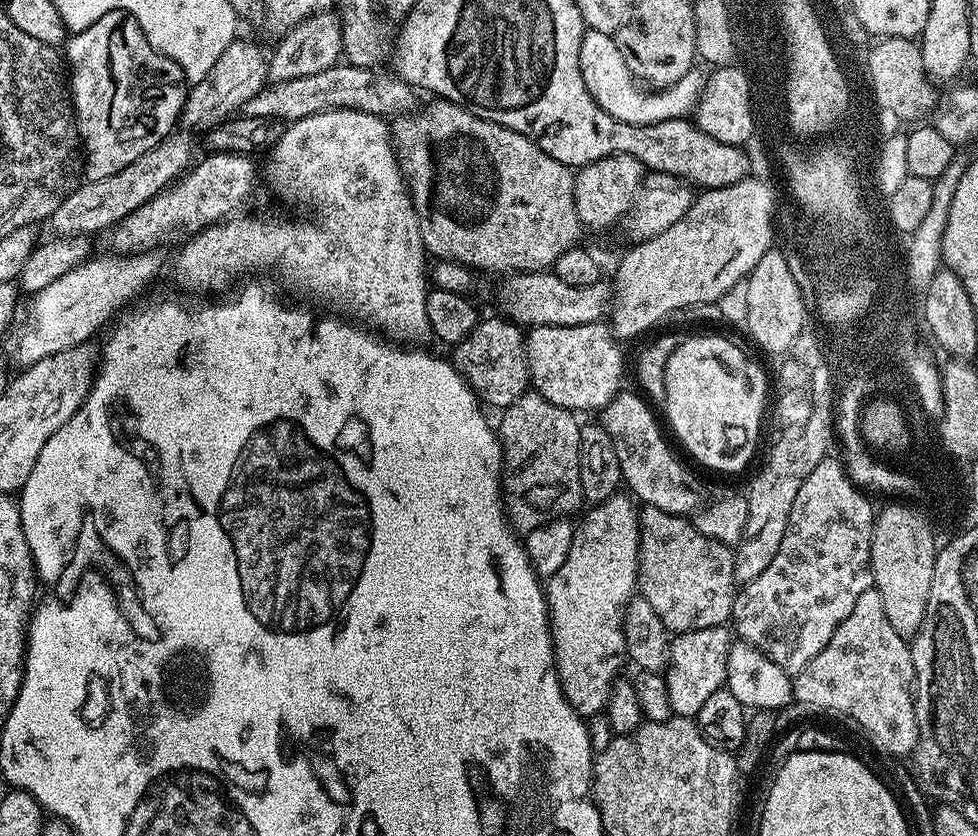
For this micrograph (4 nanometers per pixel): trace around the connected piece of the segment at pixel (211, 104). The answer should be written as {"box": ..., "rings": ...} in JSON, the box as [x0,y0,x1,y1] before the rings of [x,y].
{"box":[179,38,269,130],"rings":[[[237,38],[222,50],[222,58],[210,66],[210,74],[202,82],[191,85],[184,100],[184,111],[180,113],[179,127],[184,130],[208,130],[243,109],[254,94],[258,94],[269,83],[268,56],[256,44]]]}

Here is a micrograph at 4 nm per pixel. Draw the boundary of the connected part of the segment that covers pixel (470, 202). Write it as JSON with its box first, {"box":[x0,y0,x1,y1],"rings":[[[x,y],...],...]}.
{"box":[390,98,582,274],"rings":[[[439,98],[431,101],[428,112],[423,110],[415,114],[405,114],[391,125],[390,131],[394,141],[397,157],[400,161],[400,169],[404,172],[404,178],[408,182],[408,193],[412,196],[412,205],[420,219],[420,233],[424,235],[424,247],[429,257],[436,256],[437,261],[453,260],[459,264],[466,264],[473,270],[481,273],[504,272],[503,274],[515,274],[517,272],[547,272],[555,269],[558,258],[566,254],[571,248],[577,247],[576,240],[582,233],[582,225],[578,218],[576,199],[574,198],[574,186],[576,177],[573,169],[567,164],[550,158],[537,146],[536,141],[528,139],[521,132],[510,130],[501,124],[495,124],[489,120],[478,118],[472,112],[468,112],[462,106],[451,104],[449,100]]]}

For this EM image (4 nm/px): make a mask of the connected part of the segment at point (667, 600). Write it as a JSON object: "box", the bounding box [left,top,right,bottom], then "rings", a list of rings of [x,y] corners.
{"box":[638,507,738,634],"rings":[[[645,507],[640,512],[640,575],[638,592],[643,600],[654,606],[654,614],[662,618],[669,633],[679,634],[722,628],[731,621],[738,585],[734,574],[734,552],[731,547],[714,538],[706,538],[689,517],[675,516],[666,510]]]}

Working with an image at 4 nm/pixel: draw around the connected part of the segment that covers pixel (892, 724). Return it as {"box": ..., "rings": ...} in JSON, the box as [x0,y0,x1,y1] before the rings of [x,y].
{"box":[792,586,918,757],"rings":[[[875,586],[867,588],[854,602],[854,610],[834,630],[834,638],[826,642],[822,650],[799,672],[792,682],[792,699],[804,708],[813,708],[816,712],[833,712],[836,716],[849,716],[880,752],[888,756],[911,757],[918,743],[918,718],[914,714],[912,701],[912,683],[914,682],[914,666],[909,641],[890,626],[890,618],[886,618],[886,610],[882,606],[882,594],[878,594]]]}

